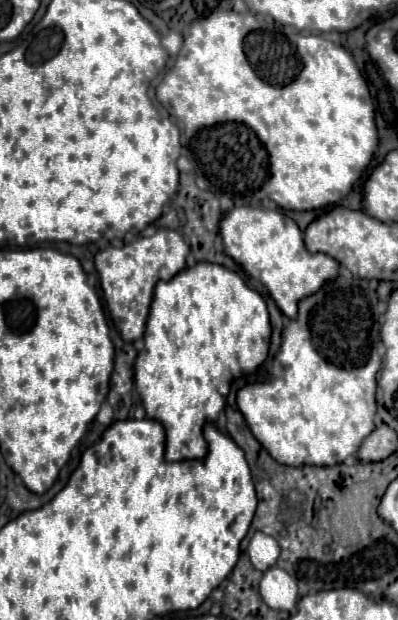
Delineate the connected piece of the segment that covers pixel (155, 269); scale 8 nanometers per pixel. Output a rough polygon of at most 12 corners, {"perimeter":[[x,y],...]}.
{"perimeter":[[158,228],[96,254],[126,342],[144,336],[156,282],[186,268],[182,234]]}

